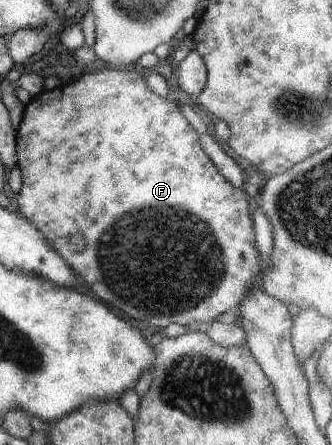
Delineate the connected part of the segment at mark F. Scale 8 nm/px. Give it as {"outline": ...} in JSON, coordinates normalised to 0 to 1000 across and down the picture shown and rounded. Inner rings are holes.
{"outline":[[[304,148],[304,162],[247,169],[223,189],[175,193],[163,202],[136,202],[96,216],[75,238],[69,272],[48,294],[48,342],[54,373],[66,393],[66,418],[54,429],[54,463],[63,483],[84,492],[142,535],[151,553],[202,589],[235,620],[250,622],[268,645],[316,681],[383,703],[401,717],[419,717],[443,730],[485,739],[539,726],[566,733],[575,726],[630,726],[678,699],[711,699],[720,674],[756,645],[780,638],[780,618],[795,598],[789,578],[771,557],[762,494],[756,492],[759,454],[729,422],[702,420],[660,389],[648,369],[611,339],[602,310],[587,288],[557,267],[533,234],[452,204],[434,182],[434,162],[331,155]],[[238,526],[259,535],[250,566],[226,564],[205,548],[214,528]]]}

